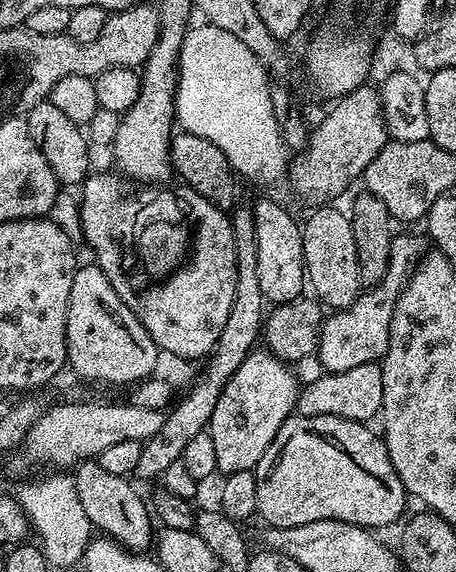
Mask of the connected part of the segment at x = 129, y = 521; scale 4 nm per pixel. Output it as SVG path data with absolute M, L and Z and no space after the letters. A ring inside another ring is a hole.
M94 459L84 460L78 465L74 469L73 477L82 509L88 515L92 526L128 550L147 550L152 547L152 513L147 513L146 502L139 497L138 490L130 484L132 481L128 477L109 474L109 470L101 470L101 466Z

